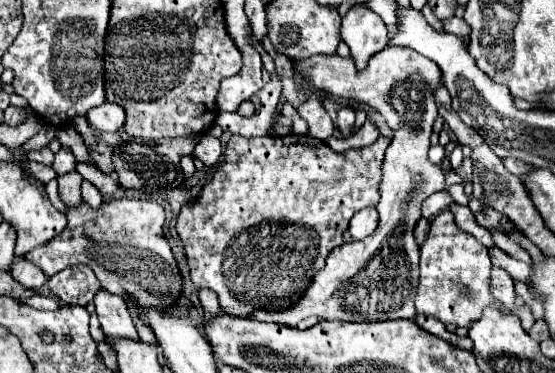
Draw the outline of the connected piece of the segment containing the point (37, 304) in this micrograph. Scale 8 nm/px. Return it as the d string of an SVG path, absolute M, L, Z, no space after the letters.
M35 295L31 298L20 299L18 301L38 310L56 311L61 307L60 304L57 303L54 299L42 295Z

